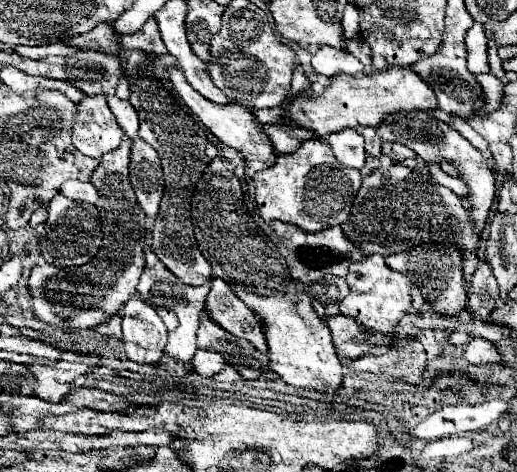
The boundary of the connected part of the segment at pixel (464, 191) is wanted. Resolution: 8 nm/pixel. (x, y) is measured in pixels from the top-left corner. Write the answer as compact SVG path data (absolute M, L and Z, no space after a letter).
M432 164L432 166L430 166L430 172L434 174L436 180L440 180L444 186L448 186L454 194L458 194L460 198L468 198L468 186L466 186L460 178L452 178L452 176L444 174L438 164Z

